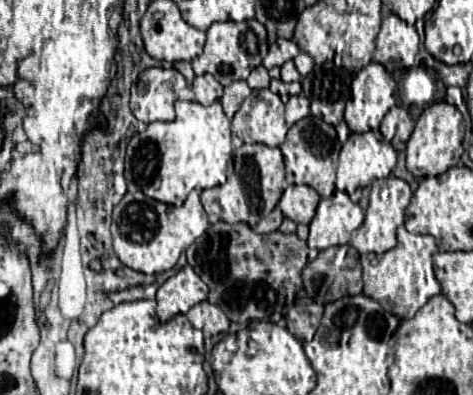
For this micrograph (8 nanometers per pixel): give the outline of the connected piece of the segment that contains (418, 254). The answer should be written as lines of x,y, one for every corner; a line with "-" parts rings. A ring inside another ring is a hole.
403,225
397,231
397,245
381,255
361,255
363,265
363,293
377,303
383,303
387,311
399,319
409,319
434,295
441,293
441,286
433,271
433,255
439,251
435,239
430,235
409,233

